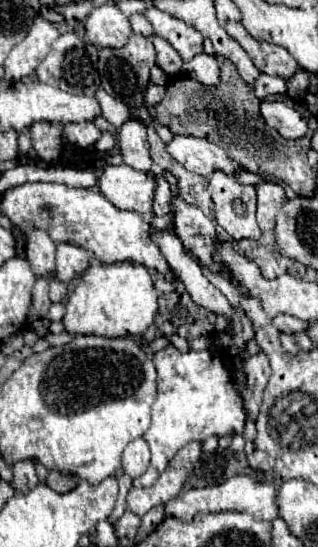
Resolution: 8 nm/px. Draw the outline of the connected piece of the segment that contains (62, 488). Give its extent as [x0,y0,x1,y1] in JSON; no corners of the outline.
[46,472,78,494]

